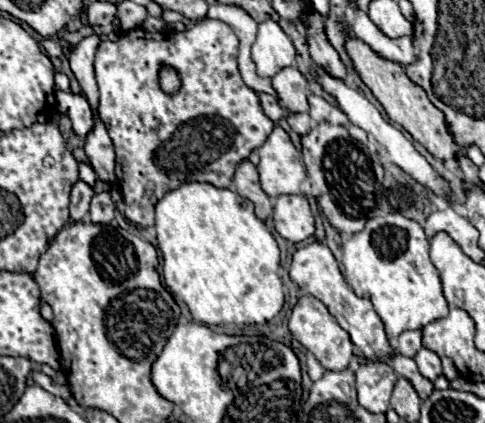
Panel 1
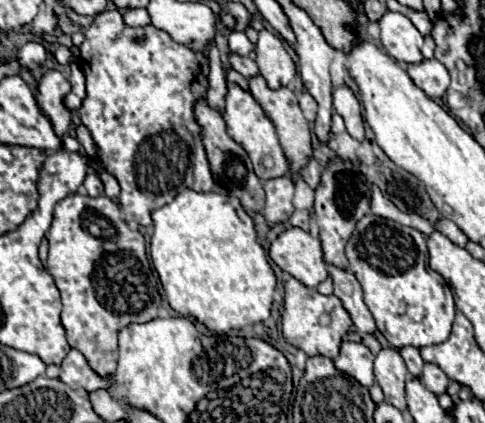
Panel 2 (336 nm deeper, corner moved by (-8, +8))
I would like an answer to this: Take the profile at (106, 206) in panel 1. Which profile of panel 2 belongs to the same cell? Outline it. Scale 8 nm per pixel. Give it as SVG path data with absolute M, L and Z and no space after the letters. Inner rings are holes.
M88 174L84 180L84 188L88 190L90 196L100 196L104 192L104 186L96 174Z

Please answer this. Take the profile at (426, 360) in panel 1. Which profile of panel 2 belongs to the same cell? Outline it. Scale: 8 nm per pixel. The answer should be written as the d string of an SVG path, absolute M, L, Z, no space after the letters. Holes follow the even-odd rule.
M424 364L422 384L424 384L430 392L434 392L436 396L440 396L440 394L446 392L450 380L448 380L448 376L446 376L438 366L434 366L434 364Z

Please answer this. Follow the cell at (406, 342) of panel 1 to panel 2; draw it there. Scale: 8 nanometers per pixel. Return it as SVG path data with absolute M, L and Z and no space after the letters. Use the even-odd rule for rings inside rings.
M408 346L408 348L402 348L402 350L400 350L400 356L404 358L404 362L406 362L406 366L408 366L408 372L410 372L414 378L418 378L418 376L422 374L422 366L424 366L424 360L420 358L420 350Z

